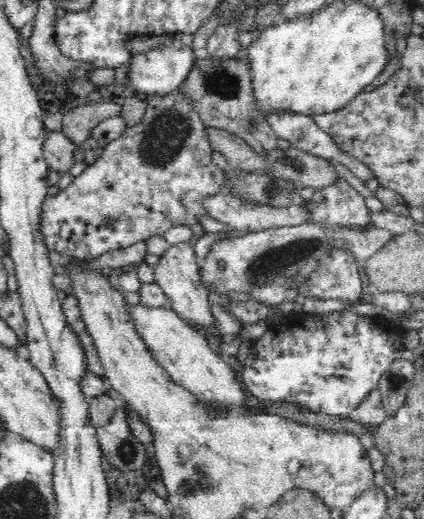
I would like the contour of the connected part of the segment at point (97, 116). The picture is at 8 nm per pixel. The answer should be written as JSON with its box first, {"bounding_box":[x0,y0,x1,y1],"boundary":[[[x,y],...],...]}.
{"bounding_box":[62,102,122,147],"boundary":[[[113,102],[77,105],[62,112],[62,129],[77,147],[92,137],[92,129],[104,119],[122,113],[122,106]]]}

